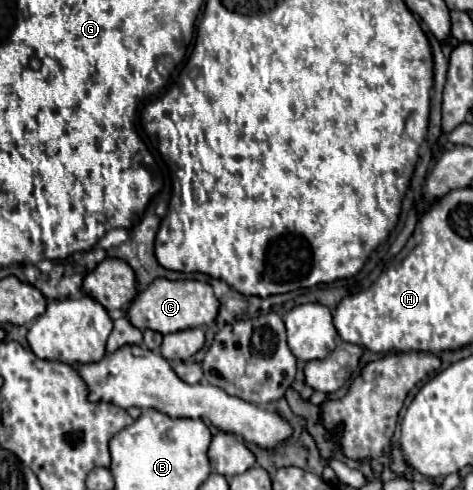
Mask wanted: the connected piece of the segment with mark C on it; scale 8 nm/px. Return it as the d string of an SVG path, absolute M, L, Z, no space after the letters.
M157 278L153 280L129 306L127 316L131 324L139 330L157 330L161 334L171 334L187 328L197 328L197 326L207 326L217 318L219 312L219 300L213 294L211 284L199 282L199 280L167 280L167 278Z

